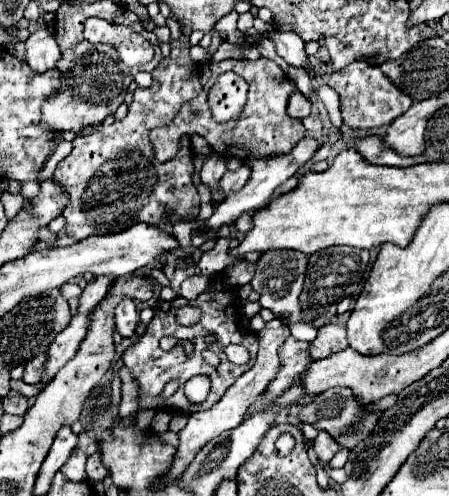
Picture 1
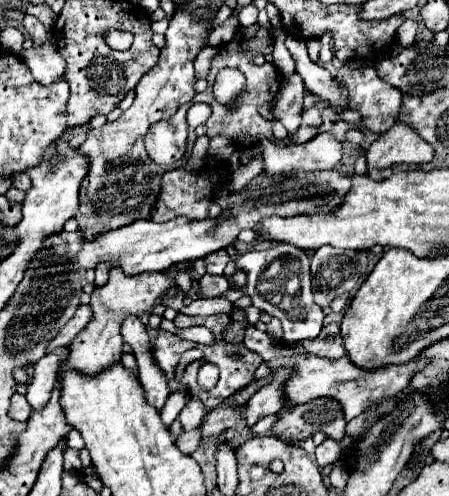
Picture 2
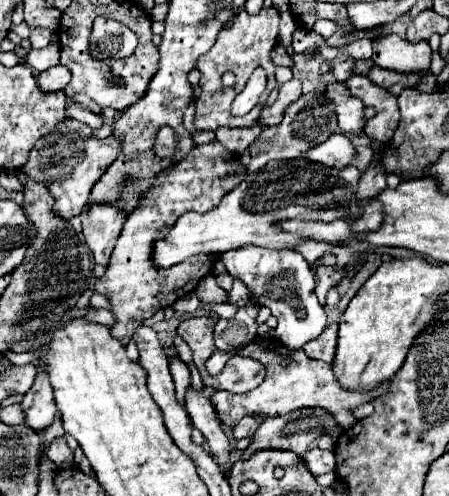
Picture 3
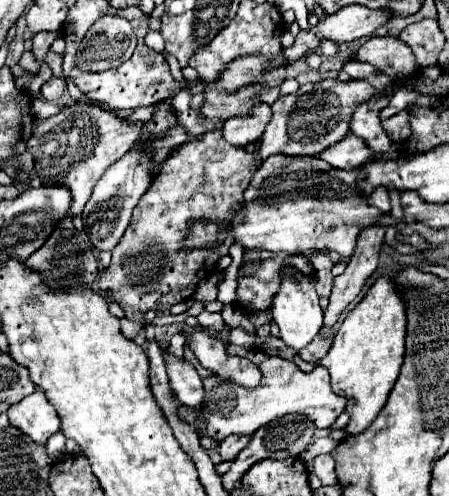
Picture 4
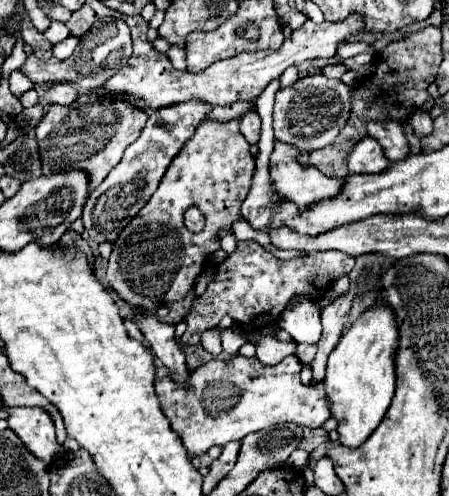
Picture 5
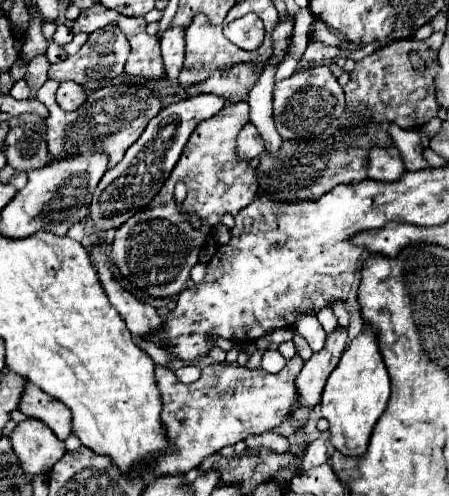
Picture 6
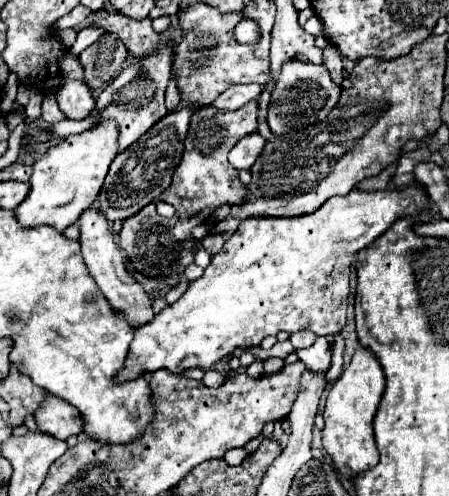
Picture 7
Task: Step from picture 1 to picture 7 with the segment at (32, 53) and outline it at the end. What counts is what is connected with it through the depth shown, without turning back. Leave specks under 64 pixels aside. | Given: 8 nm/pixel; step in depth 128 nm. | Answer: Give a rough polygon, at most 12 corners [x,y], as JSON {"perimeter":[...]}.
{"perimeter":[[64,80],[56,92],[70,120],[84,120],[96,108],[90,88]]}

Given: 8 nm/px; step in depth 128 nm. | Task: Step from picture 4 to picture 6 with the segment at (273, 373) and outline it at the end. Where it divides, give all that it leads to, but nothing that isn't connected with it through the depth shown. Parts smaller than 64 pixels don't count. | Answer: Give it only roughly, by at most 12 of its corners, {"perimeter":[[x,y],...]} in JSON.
{"perimeter":[[294,356],[278,374],[212,364],[182,384],[156,366],[174,442],[156,476],[280,426],[296,402]]}

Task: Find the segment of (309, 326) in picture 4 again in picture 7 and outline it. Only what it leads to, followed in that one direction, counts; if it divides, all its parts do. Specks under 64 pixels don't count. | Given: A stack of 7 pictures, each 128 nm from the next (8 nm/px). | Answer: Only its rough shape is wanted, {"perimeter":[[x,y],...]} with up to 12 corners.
{"perimeter":[[316,338],[296,354],[306,370],[326,374],[330,368],[330,346],[326,338]]}

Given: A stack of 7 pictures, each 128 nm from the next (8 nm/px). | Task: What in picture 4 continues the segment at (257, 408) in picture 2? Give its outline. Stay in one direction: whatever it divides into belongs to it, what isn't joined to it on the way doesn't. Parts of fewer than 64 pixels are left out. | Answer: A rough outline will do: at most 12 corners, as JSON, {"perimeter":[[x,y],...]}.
{"perimeter":[[228,436],[220,442],[222,462],[234,460],[250,436]]}

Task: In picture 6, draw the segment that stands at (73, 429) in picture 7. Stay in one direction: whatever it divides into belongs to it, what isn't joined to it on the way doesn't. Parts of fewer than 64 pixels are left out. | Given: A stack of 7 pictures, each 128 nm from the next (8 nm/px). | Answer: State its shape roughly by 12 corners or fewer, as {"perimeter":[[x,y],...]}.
{"perimeter":[[28,382],[20,412],[44,422],[58,440],[72,434],[72,412]]}

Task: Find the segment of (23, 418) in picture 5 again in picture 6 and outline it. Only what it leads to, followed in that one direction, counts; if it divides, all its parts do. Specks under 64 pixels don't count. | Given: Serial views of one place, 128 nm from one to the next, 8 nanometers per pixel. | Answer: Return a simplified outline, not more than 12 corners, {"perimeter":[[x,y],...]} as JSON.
{"perimeter":[[34,418],[10,434],[28,480],[46,474],[66,452]]}

